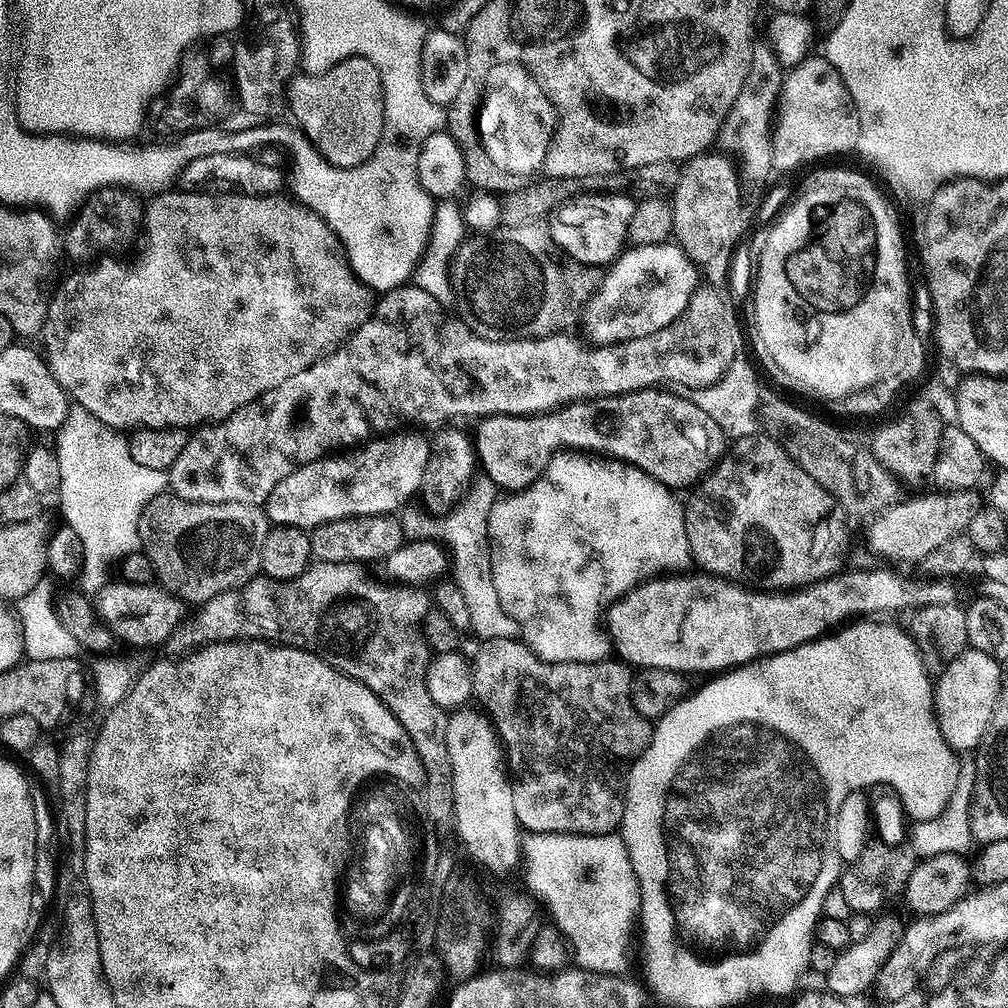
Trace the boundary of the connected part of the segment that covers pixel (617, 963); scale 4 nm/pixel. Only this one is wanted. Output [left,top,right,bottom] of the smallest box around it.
[522,832,640,974]

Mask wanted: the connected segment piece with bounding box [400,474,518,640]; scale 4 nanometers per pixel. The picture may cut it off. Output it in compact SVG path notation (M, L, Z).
M485 474L479 475L478 477L475 477L470 484L470 487L467 489L466 497L457 505L448 515L450 515L448 518L444 519L443 521L440 520L438 517L439 515L430 513L427 509L424 509L423 507L416 507L415 504L407 505L400 514L400 521L403 526L403 532L405 539L407 541L413 542L413 541L431 541L438 543L445 547L447 551L450 553L450 562L451 565L453 564L456 566L456 572L454 574L454 582L456 584L456 588L460 594L460 598L462 600L462 604L464 606L464 610L466 612L466 616L468 618L468 622L470 624L471 630L477 635L476 638L480 640L489 640L490 638L514 638L517 635L518 629L516 627L516 624L514 621L509 618L509 616L505 613L504 610L501 608L501 604L498 602L498 594L497 591L494 588L494 580L493 580L493 574L492 574L492 559L491 559L491 551L488 547L488 520L489 520L489 514L490 510L493 508L493 502L497 500L498 498L498 487L487 477Z

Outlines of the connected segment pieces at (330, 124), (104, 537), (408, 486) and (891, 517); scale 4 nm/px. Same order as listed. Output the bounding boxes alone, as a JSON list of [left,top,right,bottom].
[[292,56,384,168],[54,406,168,590],[262,431,430,530],[870,490,982,562]]

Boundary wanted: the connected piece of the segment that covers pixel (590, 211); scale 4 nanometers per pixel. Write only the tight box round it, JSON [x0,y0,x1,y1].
[546,194,636,266]

